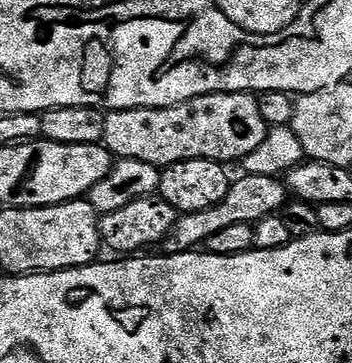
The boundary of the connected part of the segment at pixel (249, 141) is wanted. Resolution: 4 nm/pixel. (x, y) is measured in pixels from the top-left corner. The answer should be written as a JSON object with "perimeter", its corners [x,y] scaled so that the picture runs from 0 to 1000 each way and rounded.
{"perimeter":[[[619,251],[602,262],[563,262],[523,284],[489,295],[392,295],[352,306],[318,306],[298,333],[298,377],[293,402],[315,419],[330,441],[375,438],[378,444],[423,444],[423,455],[469,463],[503,444],[548,444],[591,438],[636,455],[688,444],[741,388],[753,388],[764,353],[753,322],[741,322],[733,270],[699,251]]]}

